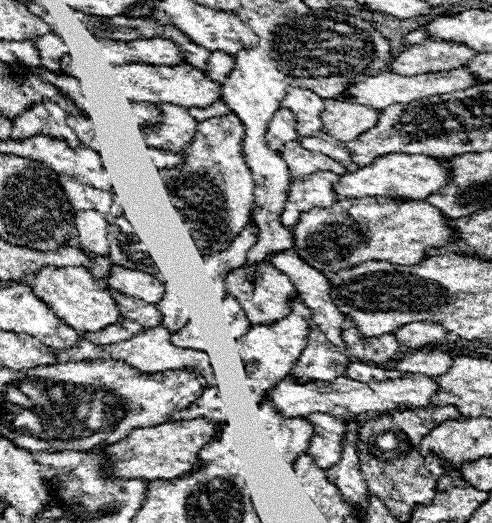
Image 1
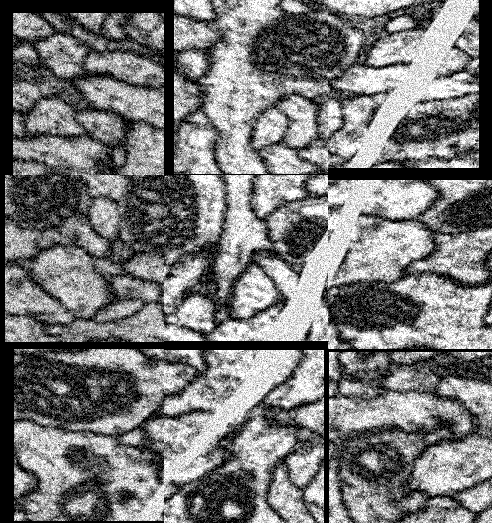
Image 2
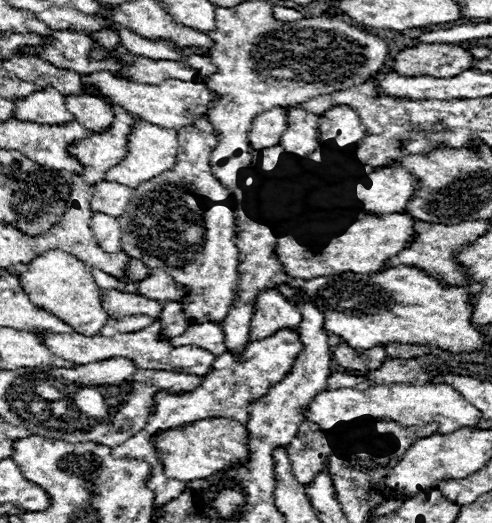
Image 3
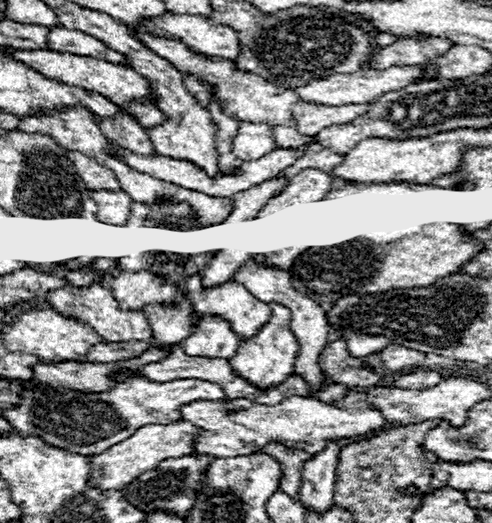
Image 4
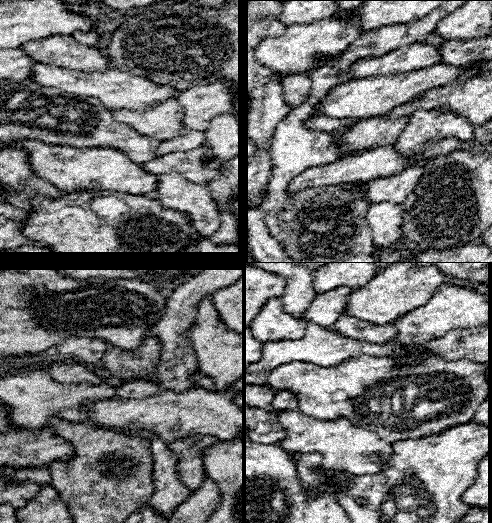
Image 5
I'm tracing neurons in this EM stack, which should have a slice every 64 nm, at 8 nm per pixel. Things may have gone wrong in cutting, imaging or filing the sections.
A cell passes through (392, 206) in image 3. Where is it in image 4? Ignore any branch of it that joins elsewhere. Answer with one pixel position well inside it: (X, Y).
(375, 160)

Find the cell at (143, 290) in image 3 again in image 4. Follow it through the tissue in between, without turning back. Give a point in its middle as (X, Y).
(133, 291)

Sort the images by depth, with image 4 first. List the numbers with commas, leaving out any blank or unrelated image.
4, 5, 1, 2, 3

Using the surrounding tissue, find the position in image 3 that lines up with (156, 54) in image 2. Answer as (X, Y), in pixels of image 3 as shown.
(155, 50)

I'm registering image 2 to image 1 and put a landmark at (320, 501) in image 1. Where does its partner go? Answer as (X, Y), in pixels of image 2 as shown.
(292, 518)

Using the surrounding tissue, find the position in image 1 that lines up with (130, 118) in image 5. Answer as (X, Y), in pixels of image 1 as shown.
(365, 121)

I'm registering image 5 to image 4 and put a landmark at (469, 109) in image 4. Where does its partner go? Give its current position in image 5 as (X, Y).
(12, 114)

